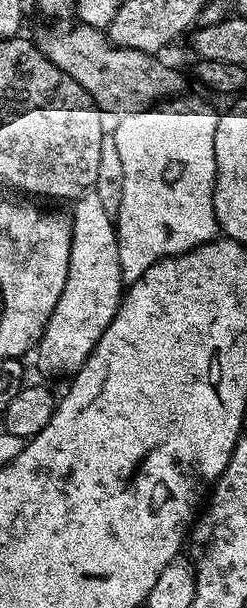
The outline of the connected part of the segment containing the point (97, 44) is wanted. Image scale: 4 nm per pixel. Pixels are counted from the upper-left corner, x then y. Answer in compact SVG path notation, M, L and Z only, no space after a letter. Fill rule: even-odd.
M80 23L74 24L74 29L65 29L62 33L49 33L42 41L39 41L39 48L55 67L59 67L79 87L87 91L89 98L93 100L94 105L102 111L108 109L121 109L120 111L136 111L146 107L156 106L164 97L173 97L176 93L181 93L185 89L185 77L177 69L172 69L169 65L157 61L156 56L148 53L140 53L134 49L119 49L114 47L108 36L100 29L93 29L90 25Z

